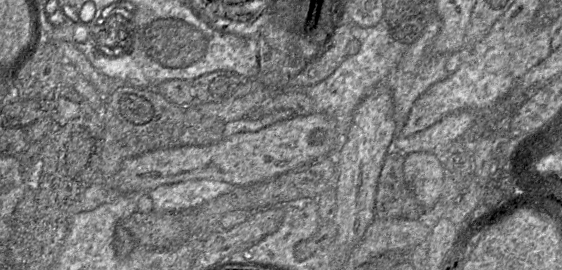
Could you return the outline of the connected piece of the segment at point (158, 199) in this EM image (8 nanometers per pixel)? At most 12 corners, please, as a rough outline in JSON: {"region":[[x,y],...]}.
{"region":[[197,179],[148,191],[153,211],[179,212],[233,191],[224,181]]}

